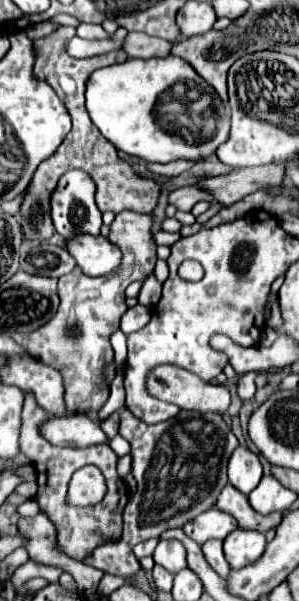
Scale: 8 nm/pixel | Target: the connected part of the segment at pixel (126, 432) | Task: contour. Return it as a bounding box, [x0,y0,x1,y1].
[85,410,239,578]

